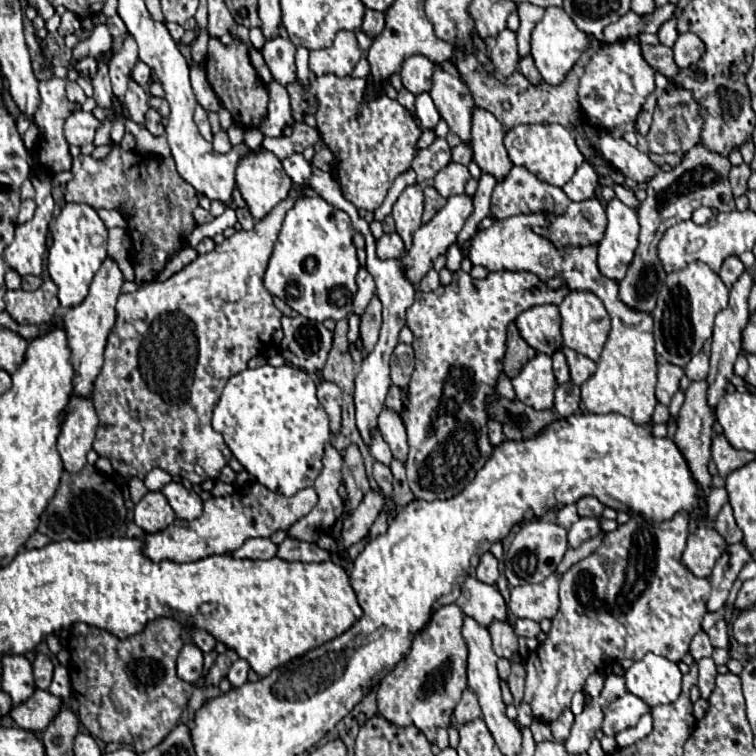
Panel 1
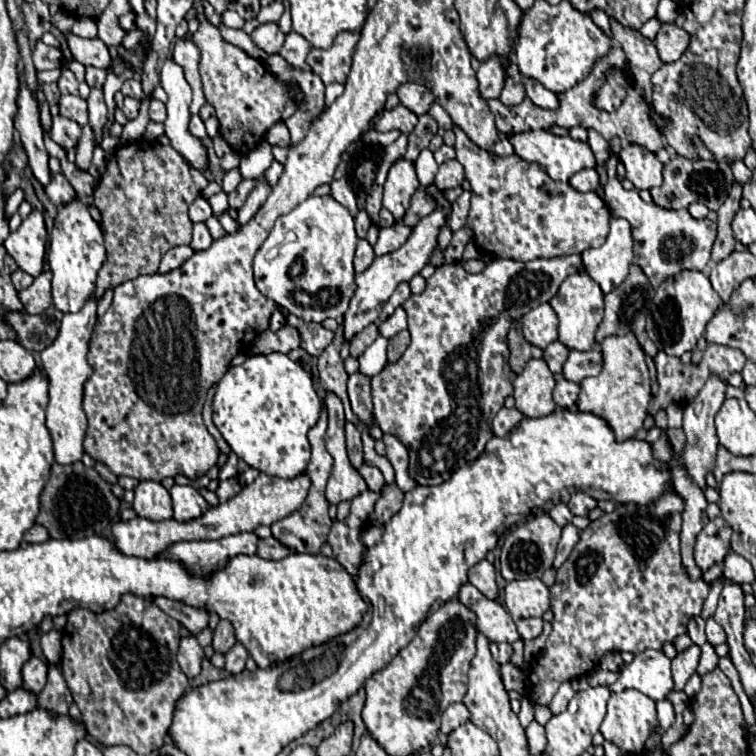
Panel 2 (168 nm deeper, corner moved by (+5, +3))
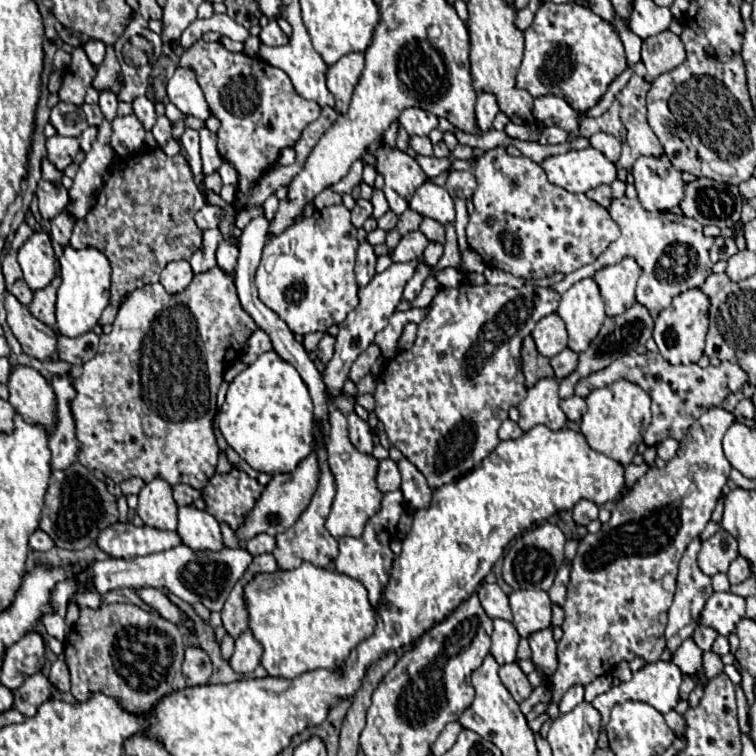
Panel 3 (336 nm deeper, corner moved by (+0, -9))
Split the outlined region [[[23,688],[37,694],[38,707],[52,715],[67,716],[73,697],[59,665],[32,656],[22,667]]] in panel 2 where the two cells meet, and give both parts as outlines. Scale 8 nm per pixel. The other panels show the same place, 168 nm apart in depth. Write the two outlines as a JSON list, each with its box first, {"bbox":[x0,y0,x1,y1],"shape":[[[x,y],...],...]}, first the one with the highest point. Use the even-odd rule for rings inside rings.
[{"bbox":[22,656,49,694],"shape":[[[32,656],[22,667],[23,688],[38,694],[47,683],[49,663]]]},{"bbox":[37,664,73,716],"shape":[[[49,664],[47,683],[37,694],[38,707],[49,711],[52,715],[67,716],[73,697],[66,685],[59,665]]]}]

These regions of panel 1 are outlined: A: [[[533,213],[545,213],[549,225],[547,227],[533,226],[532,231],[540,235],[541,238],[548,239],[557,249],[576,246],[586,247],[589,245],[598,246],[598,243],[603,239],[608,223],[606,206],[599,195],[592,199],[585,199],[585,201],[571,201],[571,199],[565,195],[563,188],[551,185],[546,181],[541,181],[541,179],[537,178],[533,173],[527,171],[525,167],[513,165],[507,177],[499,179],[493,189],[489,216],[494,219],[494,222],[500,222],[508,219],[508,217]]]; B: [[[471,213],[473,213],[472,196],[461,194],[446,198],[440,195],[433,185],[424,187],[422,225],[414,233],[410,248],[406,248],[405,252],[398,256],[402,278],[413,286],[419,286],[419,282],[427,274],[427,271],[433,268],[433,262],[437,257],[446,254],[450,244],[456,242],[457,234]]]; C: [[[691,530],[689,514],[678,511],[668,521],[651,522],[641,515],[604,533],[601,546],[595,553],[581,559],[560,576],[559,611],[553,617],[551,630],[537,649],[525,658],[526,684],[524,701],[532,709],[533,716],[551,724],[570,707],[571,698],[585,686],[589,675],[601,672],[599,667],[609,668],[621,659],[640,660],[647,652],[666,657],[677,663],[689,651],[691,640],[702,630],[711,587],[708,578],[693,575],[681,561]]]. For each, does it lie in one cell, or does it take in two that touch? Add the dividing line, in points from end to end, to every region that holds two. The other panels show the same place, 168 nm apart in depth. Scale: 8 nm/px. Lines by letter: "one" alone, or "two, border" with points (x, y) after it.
A: one
B: two, border (447, 198), (442, 207), (422, 224)
C: one

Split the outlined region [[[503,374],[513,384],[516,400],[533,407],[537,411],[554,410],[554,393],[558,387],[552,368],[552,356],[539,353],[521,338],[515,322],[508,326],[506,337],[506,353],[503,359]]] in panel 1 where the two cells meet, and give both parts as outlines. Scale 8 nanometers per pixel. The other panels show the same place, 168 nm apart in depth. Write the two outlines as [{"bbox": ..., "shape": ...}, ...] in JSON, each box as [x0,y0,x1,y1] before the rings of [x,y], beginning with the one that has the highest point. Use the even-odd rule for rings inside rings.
[{"bbox":[503,322,538,379],"shape":[[[515,322],[508,326],[506,337],[506,353],[503,359],[503,374],[513,379],[522,371],[529,360],[536,357],[538,351],[530,347],[521,338]]]},{"bbox":[510,352,558,411],"shape":[[[538,352],[510,381],[516,400],[537,411],[554,410],[554,393],[558,384],[552,368],[552,356]]]}]

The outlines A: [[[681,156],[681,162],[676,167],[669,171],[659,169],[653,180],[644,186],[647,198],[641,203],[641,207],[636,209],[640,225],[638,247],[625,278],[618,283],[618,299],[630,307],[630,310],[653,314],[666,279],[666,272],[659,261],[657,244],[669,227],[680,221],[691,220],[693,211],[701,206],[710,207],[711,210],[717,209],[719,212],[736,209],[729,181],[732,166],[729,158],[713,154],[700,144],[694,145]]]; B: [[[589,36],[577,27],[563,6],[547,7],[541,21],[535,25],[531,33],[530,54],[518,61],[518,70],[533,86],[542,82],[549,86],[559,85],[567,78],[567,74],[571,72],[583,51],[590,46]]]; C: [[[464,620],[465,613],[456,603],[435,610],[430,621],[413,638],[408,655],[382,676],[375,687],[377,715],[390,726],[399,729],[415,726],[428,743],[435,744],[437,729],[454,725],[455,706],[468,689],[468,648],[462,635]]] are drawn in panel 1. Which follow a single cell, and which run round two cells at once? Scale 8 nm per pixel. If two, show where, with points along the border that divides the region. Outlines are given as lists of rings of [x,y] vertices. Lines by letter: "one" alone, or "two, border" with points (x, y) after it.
A: one
B: two, border (530, 54), (533, 66), (539, 73), (542, 81)
C: one

